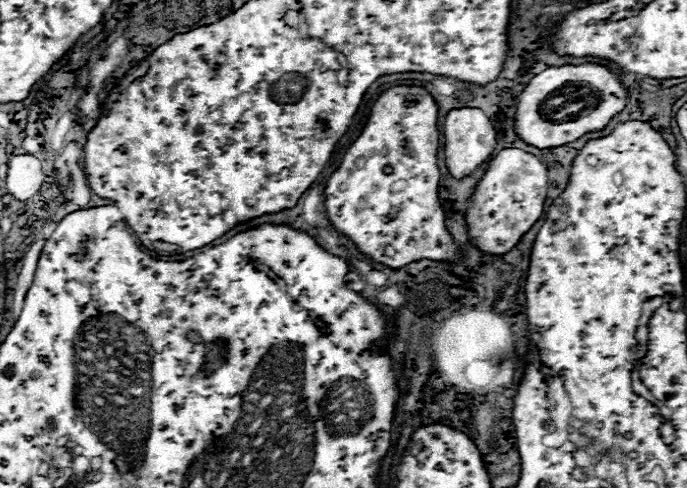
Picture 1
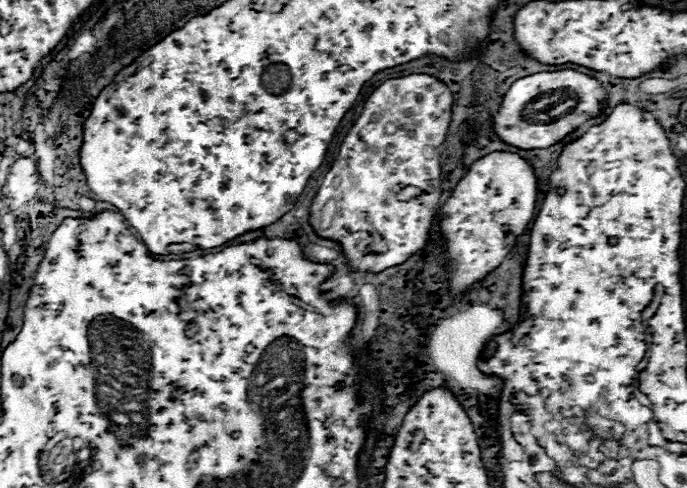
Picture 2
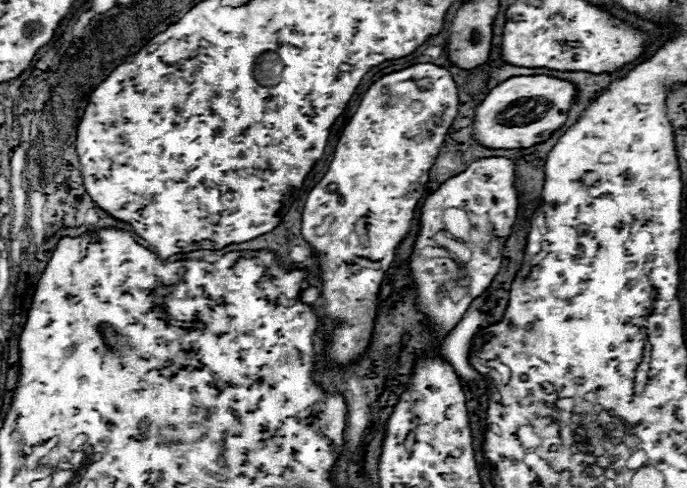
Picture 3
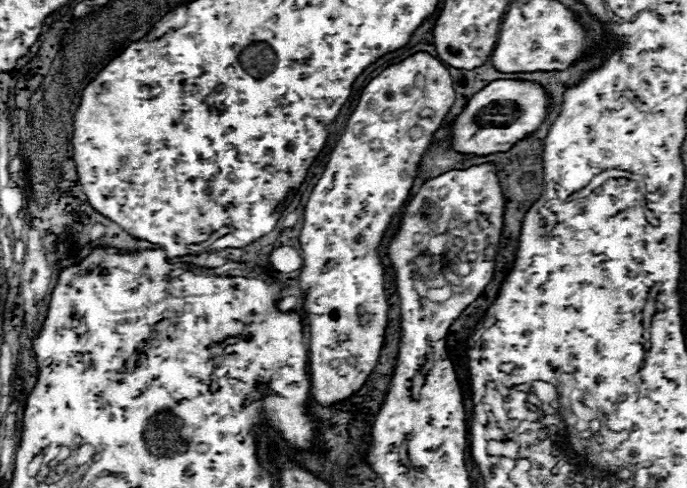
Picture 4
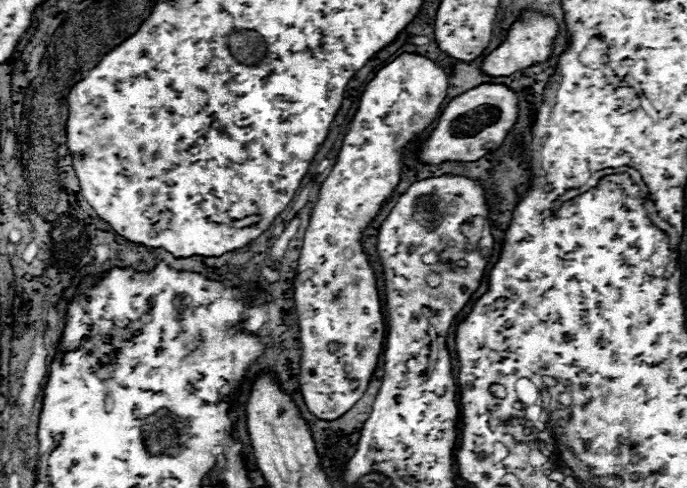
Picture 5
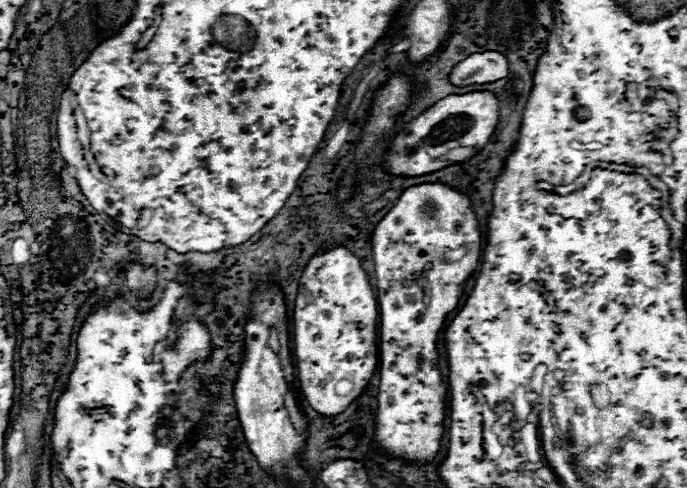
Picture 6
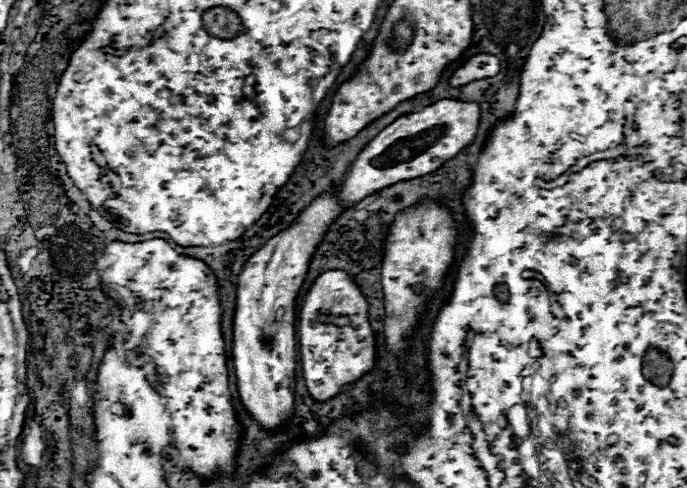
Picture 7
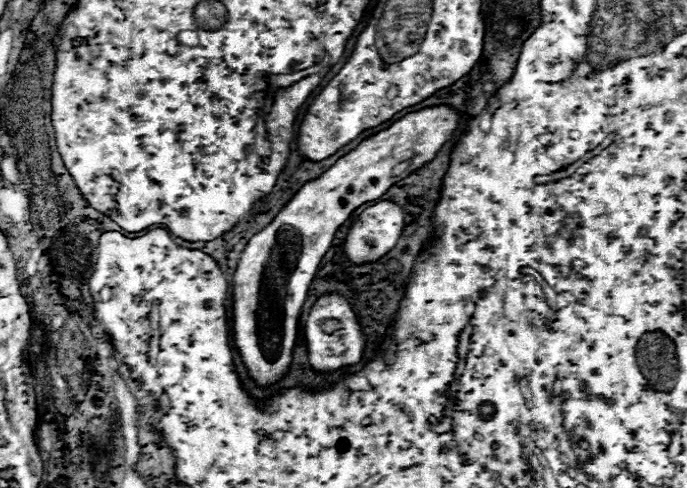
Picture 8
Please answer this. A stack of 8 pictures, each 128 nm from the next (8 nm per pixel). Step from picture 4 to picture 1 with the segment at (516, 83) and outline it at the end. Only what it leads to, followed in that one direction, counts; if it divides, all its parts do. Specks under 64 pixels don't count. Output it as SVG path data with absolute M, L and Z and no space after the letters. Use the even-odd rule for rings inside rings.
M594 62L578 66L550 66L544 72L536 74L520 94L514 122L516 134L536 148L564 146L588 132L604 130L608 122L624 110L626 100L626 86L608 66Z

